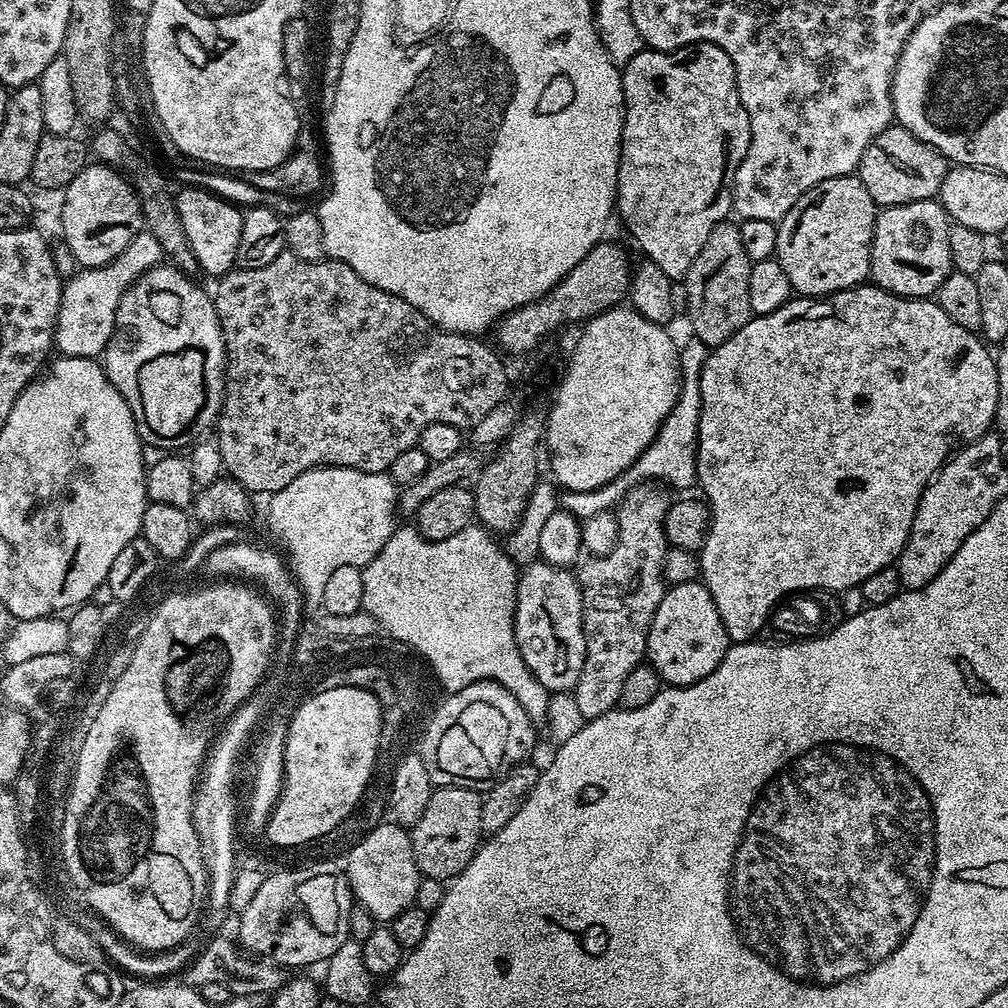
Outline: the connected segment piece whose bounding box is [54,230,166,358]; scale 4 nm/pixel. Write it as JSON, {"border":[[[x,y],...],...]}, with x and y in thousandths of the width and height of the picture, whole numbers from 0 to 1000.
{"border":[[[141,228],[131,237],[129,244],[121,248],[121,252],[117,252],[102,266],[79,266],[76,274],[71,274],[68,278],[66,275],[56,316],[55,348],[60,353],[98,354],[115,325],[115,309],[124,288],[142,270],[160,261],[164,254],[163,247],[153,232]]]}

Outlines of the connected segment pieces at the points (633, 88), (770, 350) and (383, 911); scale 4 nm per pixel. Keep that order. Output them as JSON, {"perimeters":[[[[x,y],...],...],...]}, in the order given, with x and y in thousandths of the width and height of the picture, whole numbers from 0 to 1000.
{"perimeters":[[[[688,44],[682,48],[672,48],[669,52],[638,50],[618,64],[617,78],[619,81],[619,124],[615,134],[615,164],[611,178],[609,206],[613,214],[619,217],[619,222],[623,225],[624,232],[631,237],[632,244],[643,253],[640,255],[649,264],[653,264],[653,268],[657,268],[657,272],[661,272],[671,280],[685,268],[685,260],[688,260],[688,256],[692,256],[692,248],[696,248],[700,236],[704,236],[704,228],[708,228],[708,224],[719,221],[727,209],[726,178],[736,157],[740,157],[740,149],[744,145],[746,136],[744,117],[740,113],[740,105],[736,105],[728,62],[724,58],[724,54],[720,54],[720,50],[716,50],[711,44]]],[[[850,284],[840,286],[837,290],[826,290],[824,294],[816,296],[787,296],[781,302],[775,304],[759,313],[747,313],[746,316],[732,327],[720,339],[713,341],[711,345],[705,346],[698,360],[698,366],[694,369],[694,418],[692,419],[692,435],[690,436],[690,474],[692,484],[695,484],[697,495],[700,497],[704,509],[702,517],[702,533],[698,543],[694,545],[694,571],[699,583],[704,585],[708,597],[712,601],[712,609],[720,621],[720,629],[723,636],[742,637],[757,625],[763,618],[768,604],[773,600],[773,595],[777,591],[782,591],[785,587],[794,587],[797,583],[808,583],[807,585],[820,585],[828,589],[833,589],[837,584],[852,580],[863,569],[868,569],[870,565],[884,563],[890,559],[893,547],[899,542],[903,522],[907,518],[907,510],[911,506],[911,498],[917,483],[921,477],[928,473],[929,469],[937,463],[938,457],[953,442],[959,442],[965,437],[971,437],[973,433],[981,432],[988,415],[988,404],[990,403],[990,371],[988,370],[988,359],[985,350],[979,349],[977,338],[967,329],[960,329],[950,319],[943,317],[938,310],[932,306],[928,297],[925,296],[902,296],[900,294],[888,294],[878,286],[868,284]]],[[[379,815],[349,840],[343,850],[345,879],[352,896],[363,901],[374,915],[388,915],[413,896],[417,861],[409,846],[409,830],[390,815]]]]}

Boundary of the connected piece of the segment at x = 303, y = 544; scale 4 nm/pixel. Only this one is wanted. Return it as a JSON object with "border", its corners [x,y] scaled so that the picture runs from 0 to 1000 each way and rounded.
{"border":[[[309,464],[307,468],[296,470],[288,482],[269,489],[266,524],[271,534],[282,543],[285,563],[303,592],[317,592],[323,573],[327,573],[335,562],[360,564],[377,549],[379,542],[383,542],[389,533],[392,516],[395,516],[394,489],[394,481],[382,469],[356,468],[350,464]]]}

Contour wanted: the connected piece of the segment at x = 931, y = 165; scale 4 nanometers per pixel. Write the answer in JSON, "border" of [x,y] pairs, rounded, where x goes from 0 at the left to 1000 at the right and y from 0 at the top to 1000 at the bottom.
{"border":[[[882,125],[855,153],[851,174],[870,204],[884,204],[932,195],[933,186],[941,169],[941,160],[930,147],[924,147],[903,129]]]}

